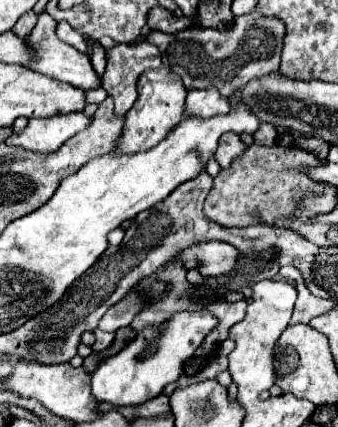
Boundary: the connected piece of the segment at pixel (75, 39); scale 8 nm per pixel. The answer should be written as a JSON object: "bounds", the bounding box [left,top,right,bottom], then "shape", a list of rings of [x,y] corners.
{"bounds":[56,22,88,52],"shape":[[[58,22],[58,26],[56,26],[56,36],[58,36],[62,42],[70,44],[72,48],[76,48],[78,52],[86,52],[86,50],[88,50],[86,40],[84,40],[78,32],[74,32],[74,30],[70,28],[70,24],[66,24],[66,22]]]}

